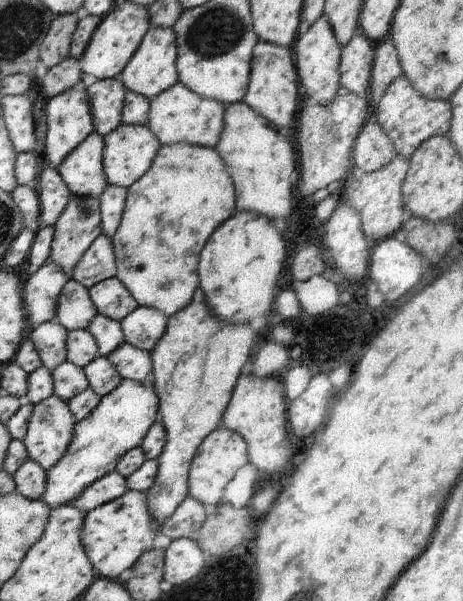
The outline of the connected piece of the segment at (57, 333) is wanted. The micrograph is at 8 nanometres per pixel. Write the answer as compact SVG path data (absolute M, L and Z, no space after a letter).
M55 320L31 328L30 338L34 341L43 364L51 371L68 361L68 335L69 331Z

